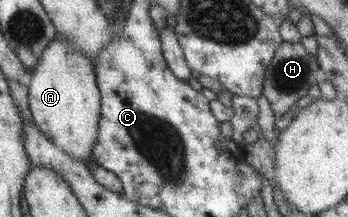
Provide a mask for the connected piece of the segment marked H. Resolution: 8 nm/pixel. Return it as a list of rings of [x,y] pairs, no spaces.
[[[283,41],[272,58],[271,65],[265,71],[262,95],[266,97],[275,117],[282,117],[292,106],[309,93],[312,86],[316,86],[320,71],[317,55],[312,55],[303,47],[302,43]]]

